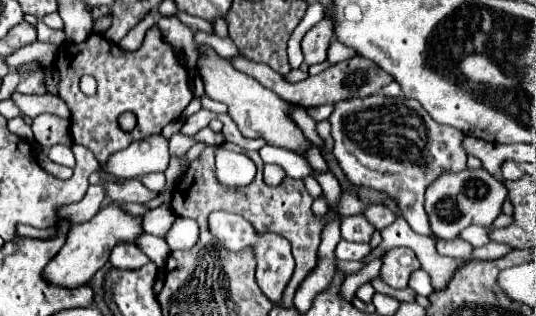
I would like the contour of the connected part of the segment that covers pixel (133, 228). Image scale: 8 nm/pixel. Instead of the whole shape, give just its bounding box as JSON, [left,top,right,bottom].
[42,202,142,288]

